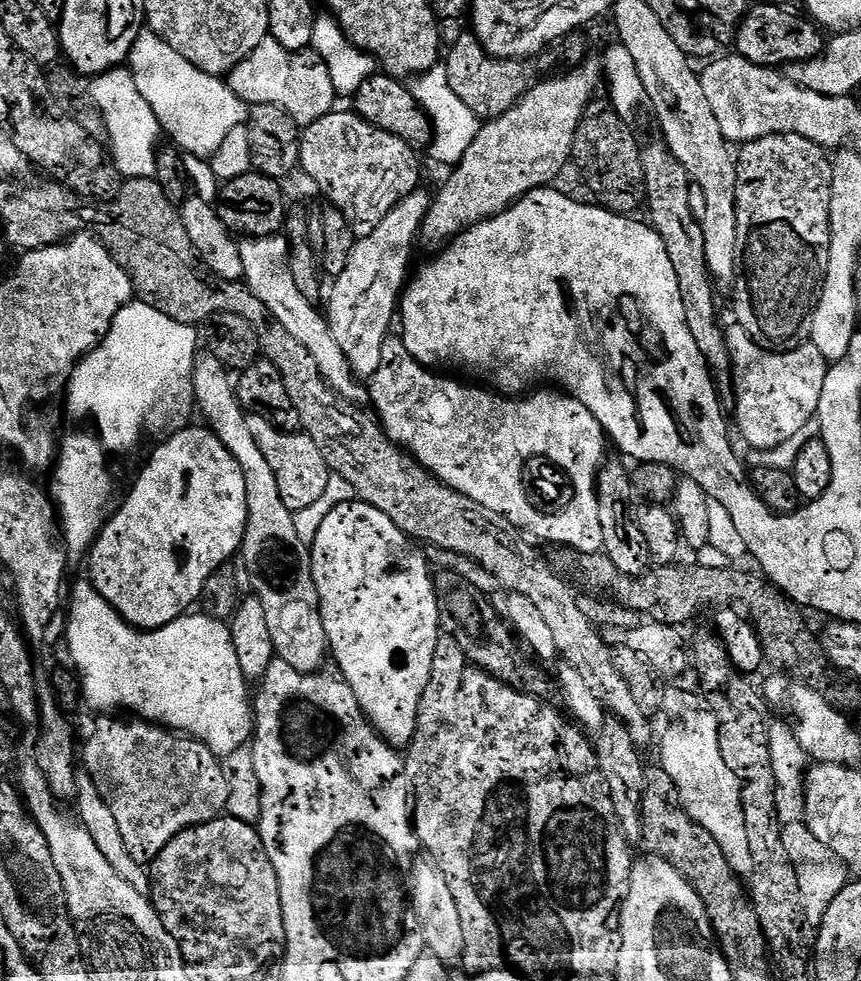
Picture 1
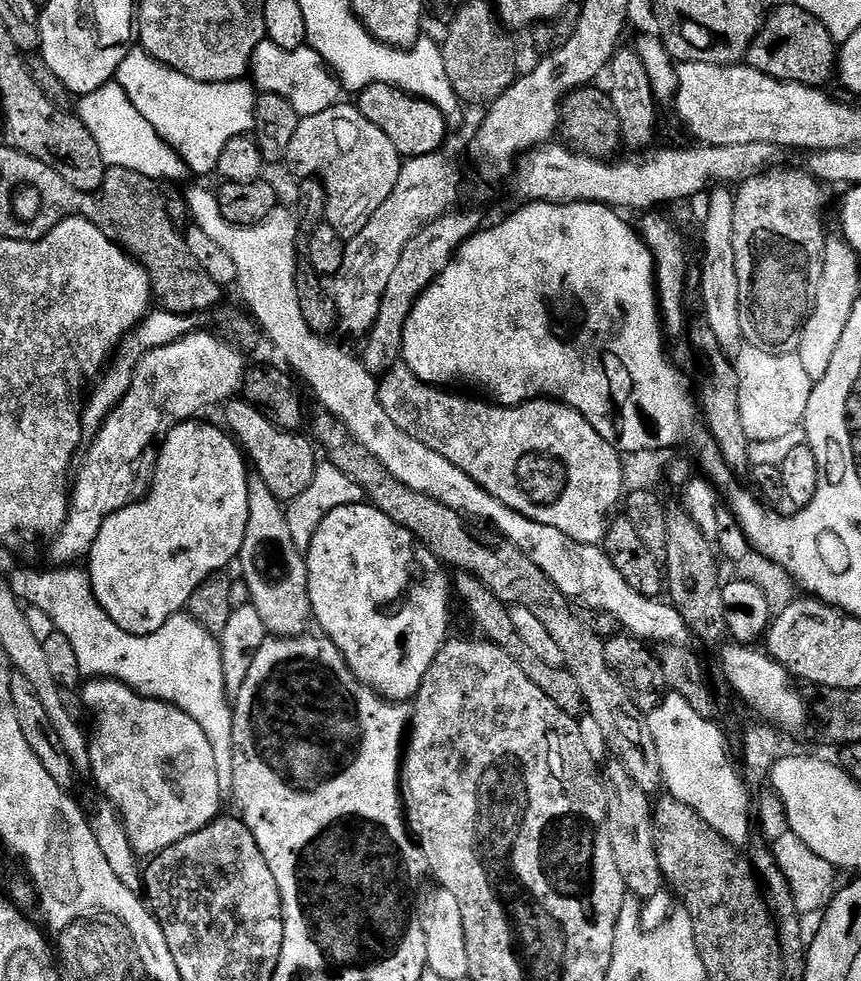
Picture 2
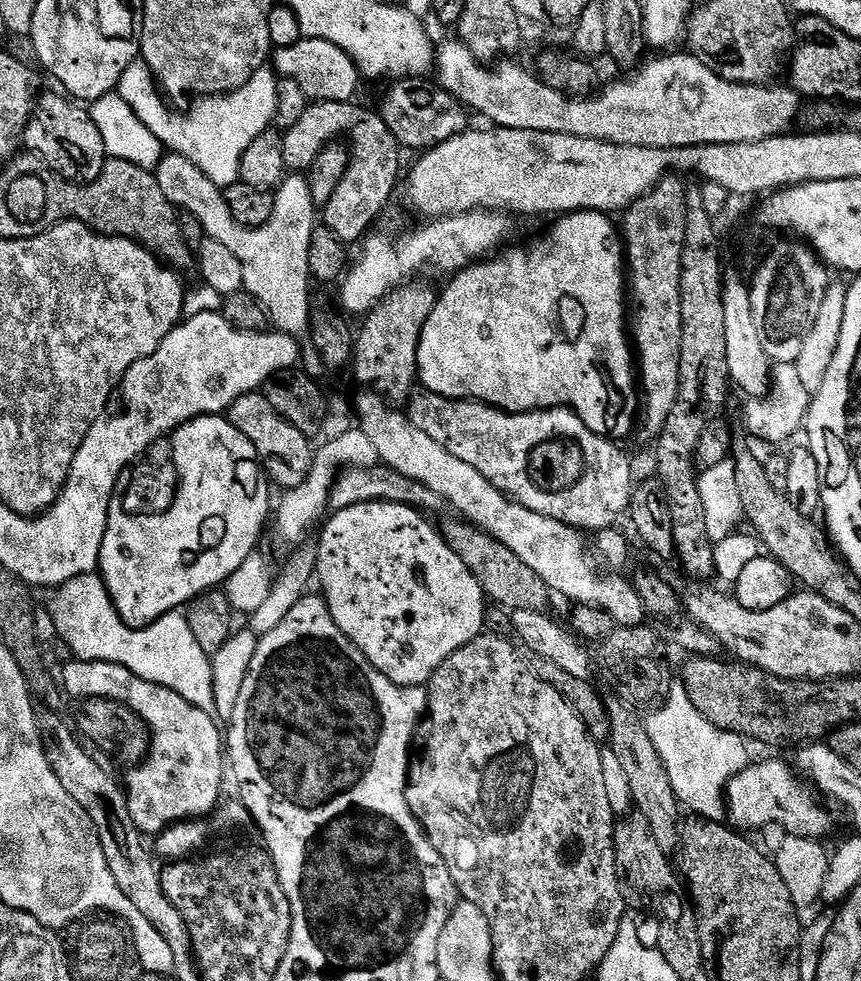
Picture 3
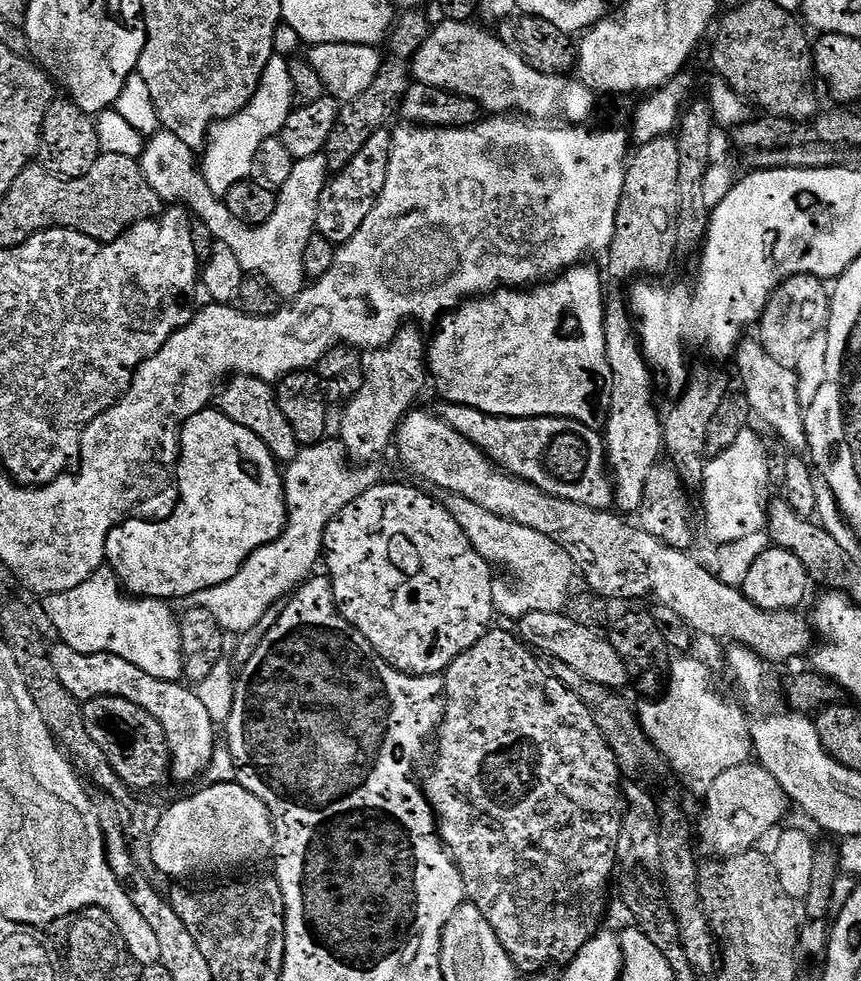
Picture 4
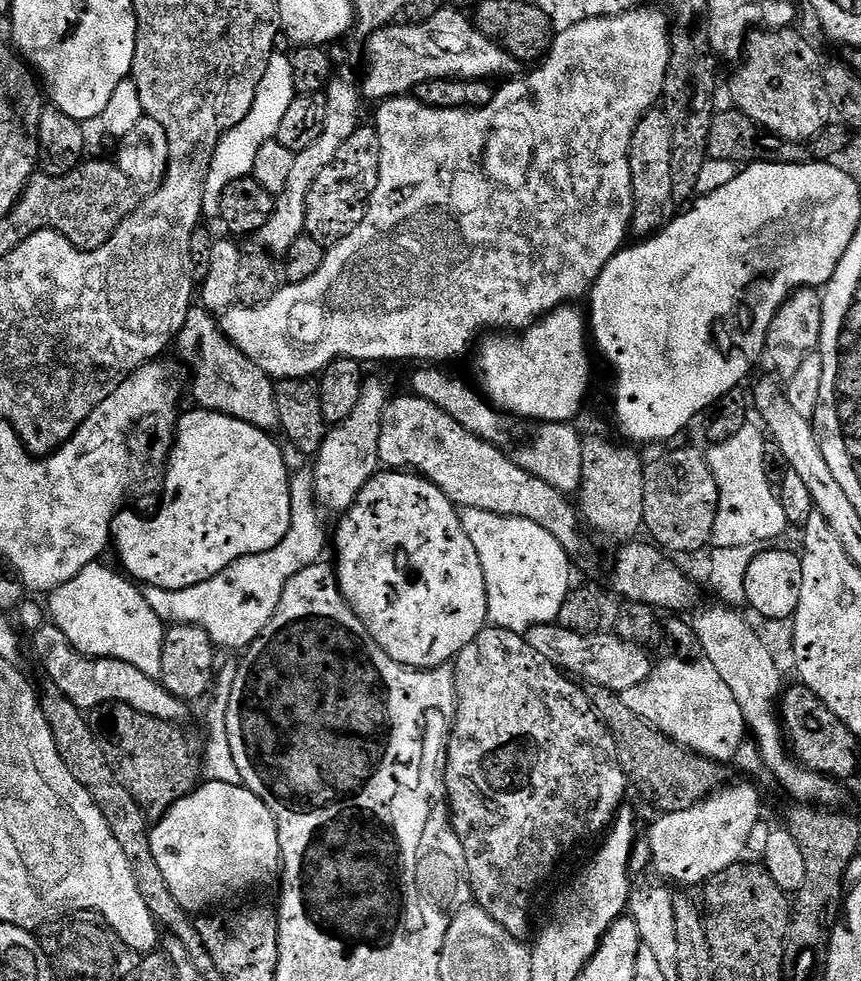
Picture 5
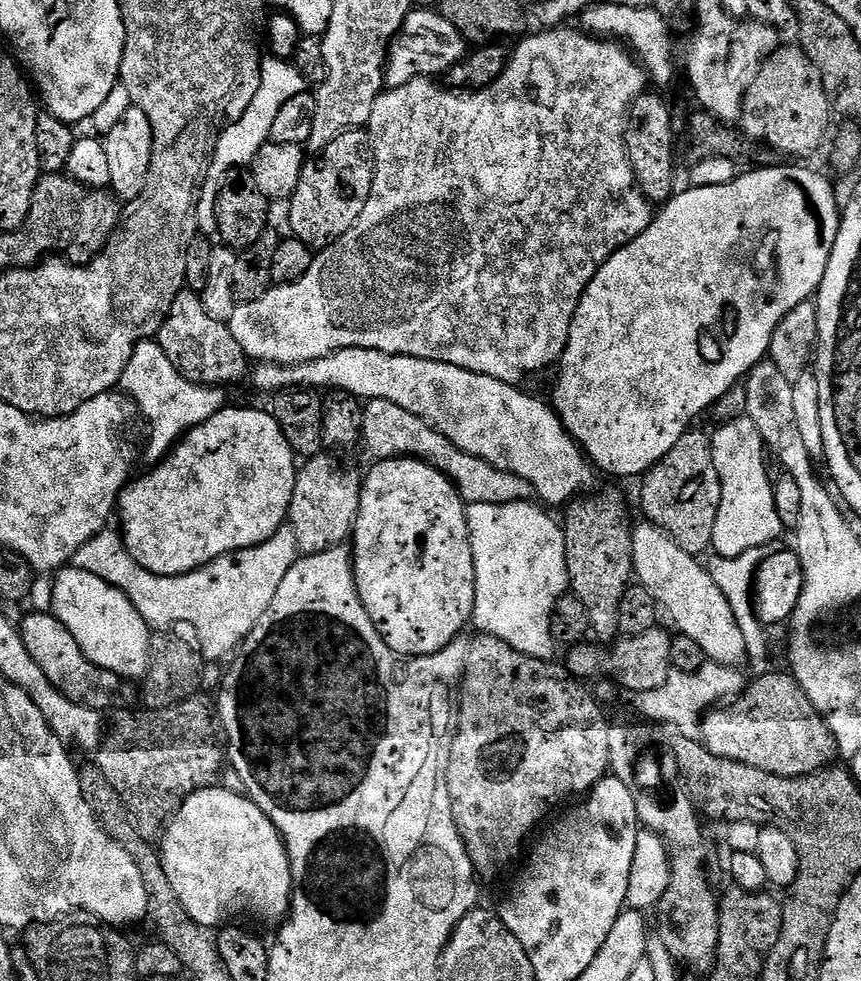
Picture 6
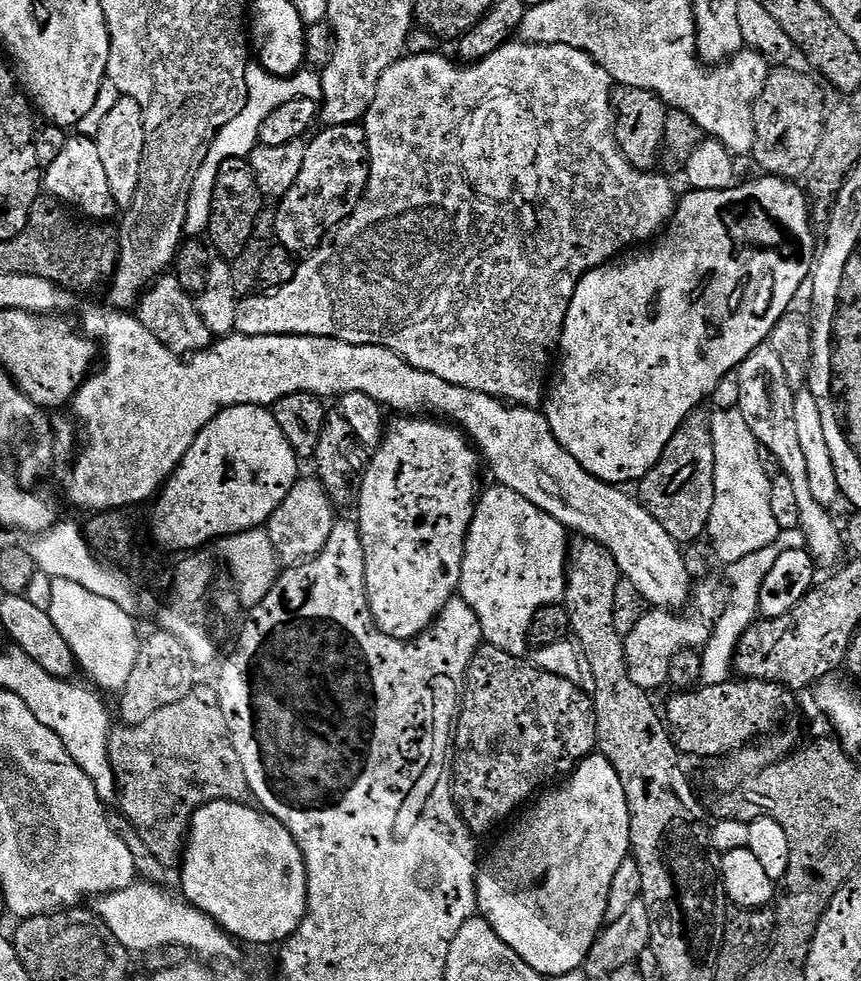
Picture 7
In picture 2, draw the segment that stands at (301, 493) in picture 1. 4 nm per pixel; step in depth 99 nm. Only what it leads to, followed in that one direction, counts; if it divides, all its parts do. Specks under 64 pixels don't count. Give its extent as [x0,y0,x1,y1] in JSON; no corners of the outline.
[222,398,318,502]

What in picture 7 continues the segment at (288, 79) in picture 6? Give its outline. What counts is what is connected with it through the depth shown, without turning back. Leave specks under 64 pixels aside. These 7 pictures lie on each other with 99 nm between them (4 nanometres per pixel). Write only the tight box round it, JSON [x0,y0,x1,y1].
[184,62,322,238]

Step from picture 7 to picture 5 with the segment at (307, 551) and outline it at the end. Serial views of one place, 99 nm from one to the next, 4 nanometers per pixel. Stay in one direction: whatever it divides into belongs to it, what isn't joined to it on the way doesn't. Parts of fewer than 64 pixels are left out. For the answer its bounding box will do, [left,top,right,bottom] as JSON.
[311,375,390,514]

